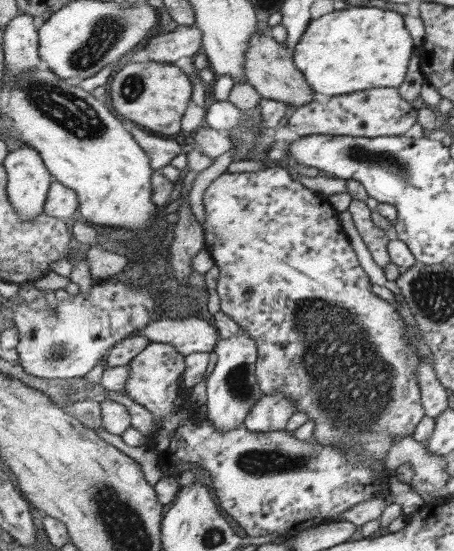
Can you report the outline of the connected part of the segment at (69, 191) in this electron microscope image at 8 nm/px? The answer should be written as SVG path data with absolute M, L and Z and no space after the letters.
M53 181L50 186L44 212L56 219L71 220L79 217L80 207L78 194L72 188L65 186L62 182Z

